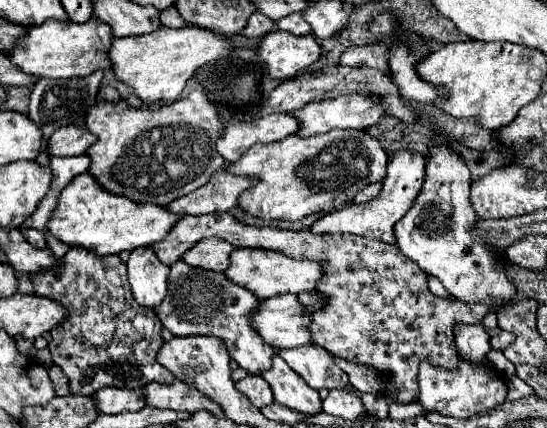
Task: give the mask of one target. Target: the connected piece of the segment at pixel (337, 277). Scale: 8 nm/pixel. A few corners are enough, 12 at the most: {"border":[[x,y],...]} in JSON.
{"border":[[186,216],[150,248],[204,238],[318,260],[312,342],[418,400],[418,364],[456,370],[452,328],[484,304],[438,298],[396,244]]}

